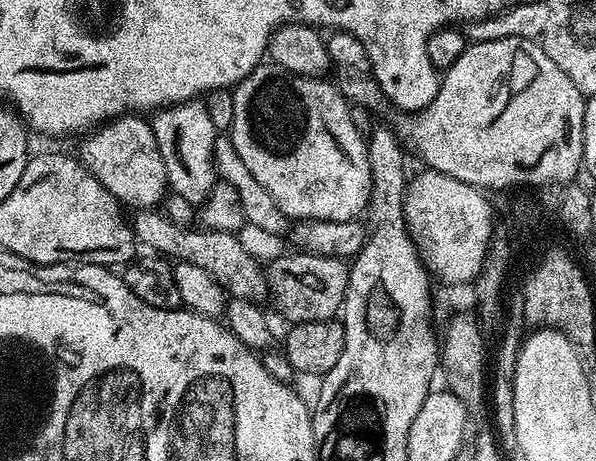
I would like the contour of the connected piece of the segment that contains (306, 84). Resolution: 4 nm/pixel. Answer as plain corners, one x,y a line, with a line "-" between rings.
262,62
257,65
251,74
247,74
232,89
235,98
235,118
231,129
231,139
235,150
239,150
239,158
243,158
247,170
255,174
255,178
263,185
263,190
275,198
279,210
283,214
297,222
307,220
326,220
327,222
347,222
348,220
358,219
368,209
369,195
371,194
371,166
369,165
369,145
366,137
354,125
351,120
351,110
349,101
343,98
343,94
337,89
336,83
328,79
316,76
293,76
287,70
283,70
278,64
272,62

